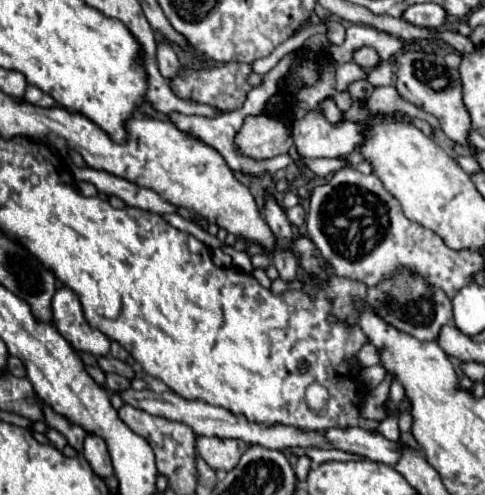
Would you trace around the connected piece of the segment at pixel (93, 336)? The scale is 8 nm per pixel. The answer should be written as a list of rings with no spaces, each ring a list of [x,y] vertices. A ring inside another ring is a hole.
[[[68,287],[58,289],[52,297],[52,325],[76,351],[88,351],[96,357],[110,351],[110,339],[88,325],[78,295]]]

